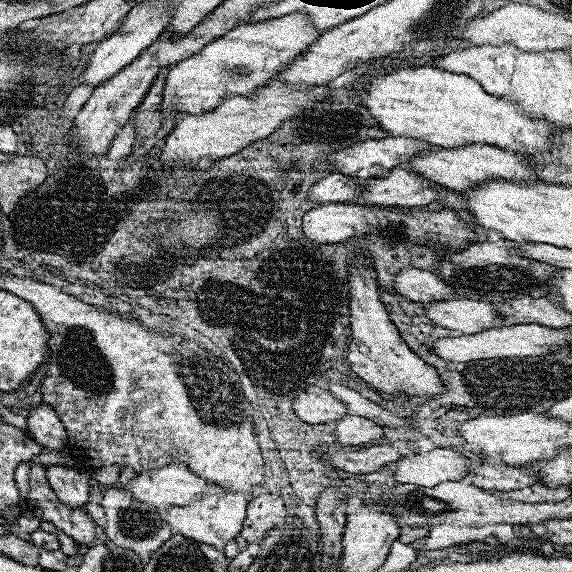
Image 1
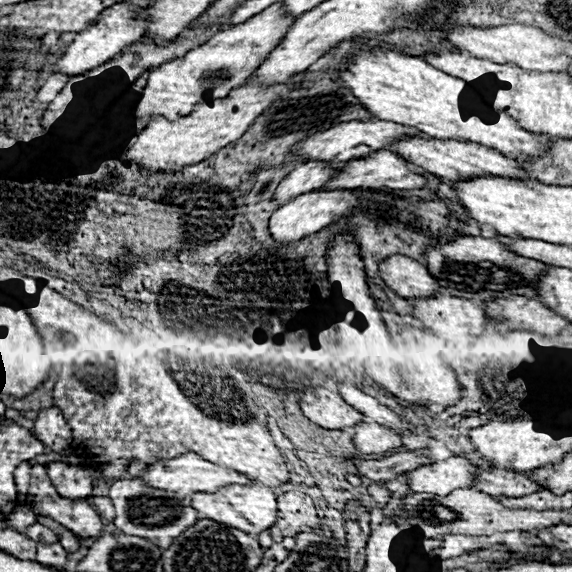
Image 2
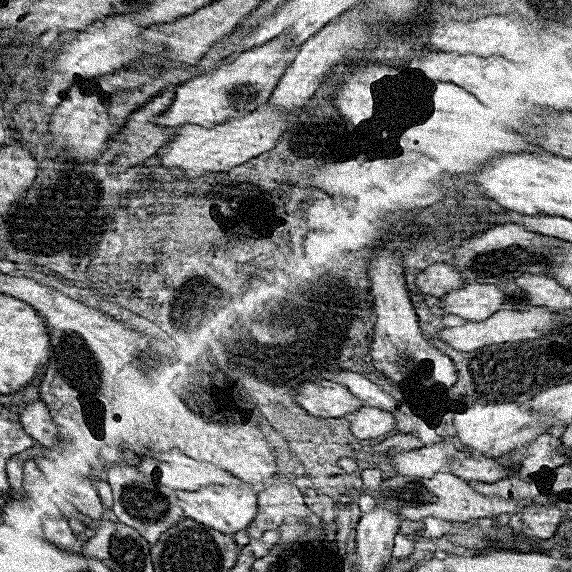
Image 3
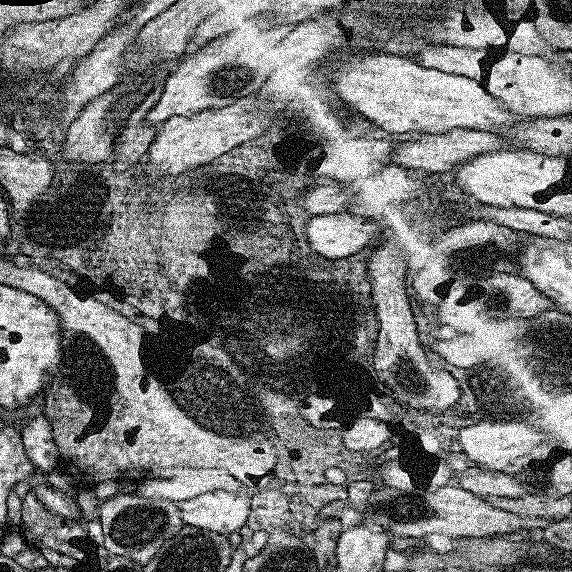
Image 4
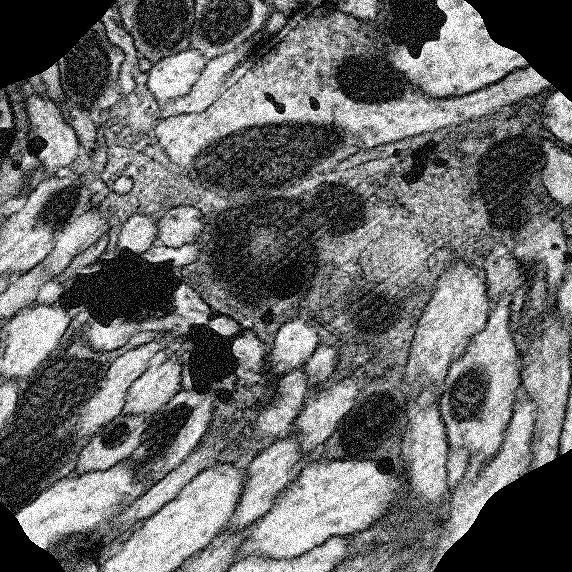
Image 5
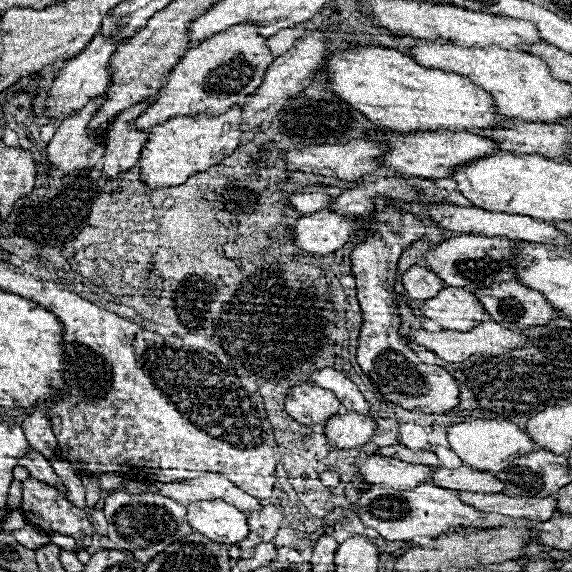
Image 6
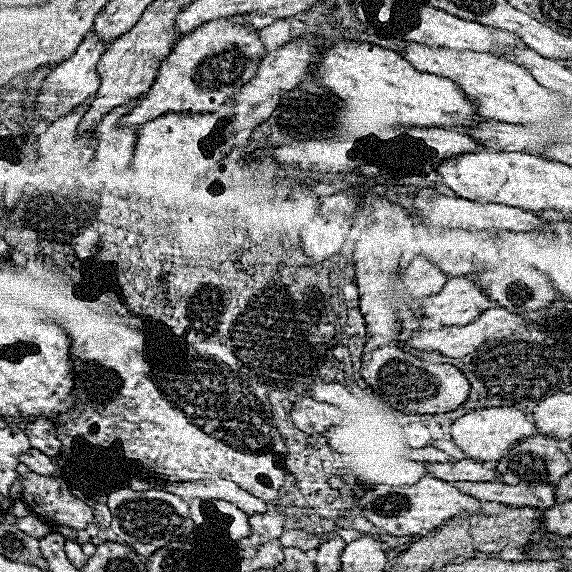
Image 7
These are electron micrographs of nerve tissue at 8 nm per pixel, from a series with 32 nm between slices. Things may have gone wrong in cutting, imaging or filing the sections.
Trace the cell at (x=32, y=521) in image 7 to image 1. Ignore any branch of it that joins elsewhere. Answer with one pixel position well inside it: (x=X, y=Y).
(x=44, y=541)

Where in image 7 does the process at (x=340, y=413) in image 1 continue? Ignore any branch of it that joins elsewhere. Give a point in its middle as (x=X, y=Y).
(x=313, y=417)

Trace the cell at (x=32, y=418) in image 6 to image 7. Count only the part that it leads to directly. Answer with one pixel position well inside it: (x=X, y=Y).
(x=41, y=432)

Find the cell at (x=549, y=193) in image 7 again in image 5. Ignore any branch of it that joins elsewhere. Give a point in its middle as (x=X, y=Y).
(x=190, y=521)

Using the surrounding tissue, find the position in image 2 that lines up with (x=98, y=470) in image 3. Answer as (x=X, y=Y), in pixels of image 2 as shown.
(x=99, y=488)

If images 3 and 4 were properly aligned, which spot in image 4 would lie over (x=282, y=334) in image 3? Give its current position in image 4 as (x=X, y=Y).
(x=296, y=350)

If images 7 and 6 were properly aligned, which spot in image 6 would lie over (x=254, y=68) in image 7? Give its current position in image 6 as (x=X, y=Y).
(x=259, y=77)

